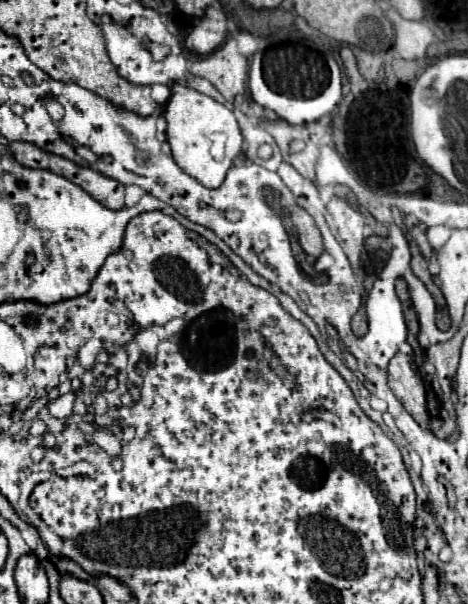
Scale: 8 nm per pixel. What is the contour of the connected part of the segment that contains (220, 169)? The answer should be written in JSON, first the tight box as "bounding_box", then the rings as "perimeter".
{"bounding_box":[164,83,242,187],"perimeter":[[[174,83],[172,95],[164,105],[164,117],[168,121],[166,137],[178,167],[190,177],[198,179],[204,187],[220,187],[228,169],[232,167],[232,161],[242,151],[242,133],[234,113],[196,89]]]}

